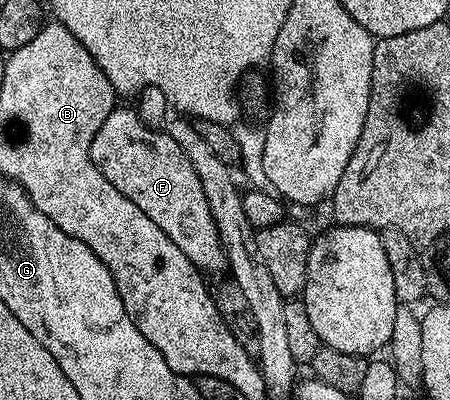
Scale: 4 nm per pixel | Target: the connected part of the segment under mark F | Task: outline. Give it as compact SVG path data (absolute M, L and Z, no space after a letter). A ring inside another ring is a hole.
M116 107L108 112L105 123L99 125L97 135L91 138L91 162L98 165L105 179L109 179L109 183L113 183L113 187L117 187L117 191L121 191L125 199L137 203L137 207L141 207L141 211L145 211L145 215L149 215L149 219L153 219L153 223L157 223L157 227L161 227L161 231L165 231L165 235L169 235L169 239L173 239L173 243L181 247L183 254L194 263L196 269L207 275L227 269L227 256L213 223L201 179L197 179L193 163L189 163L185 151L177 147L171 136L143 124L134 108Z

